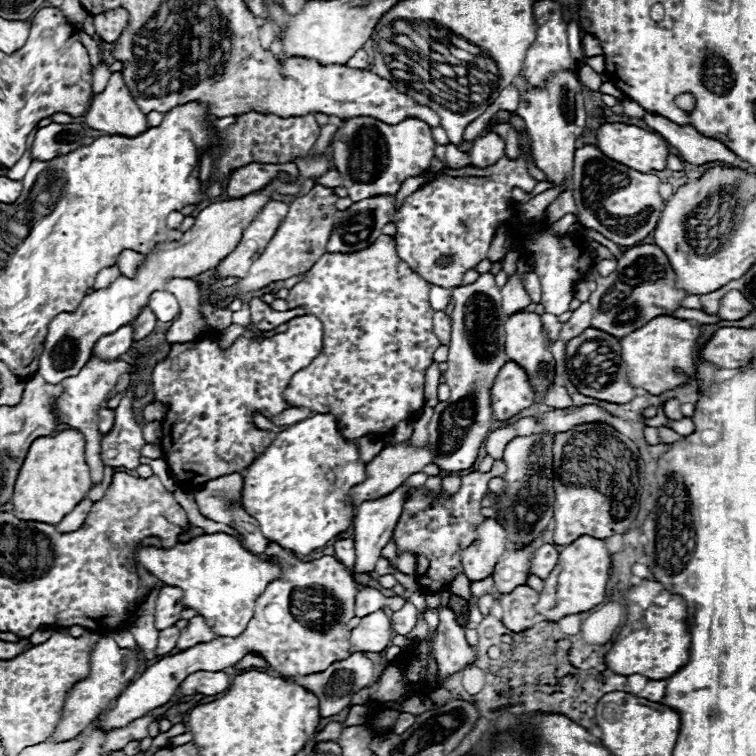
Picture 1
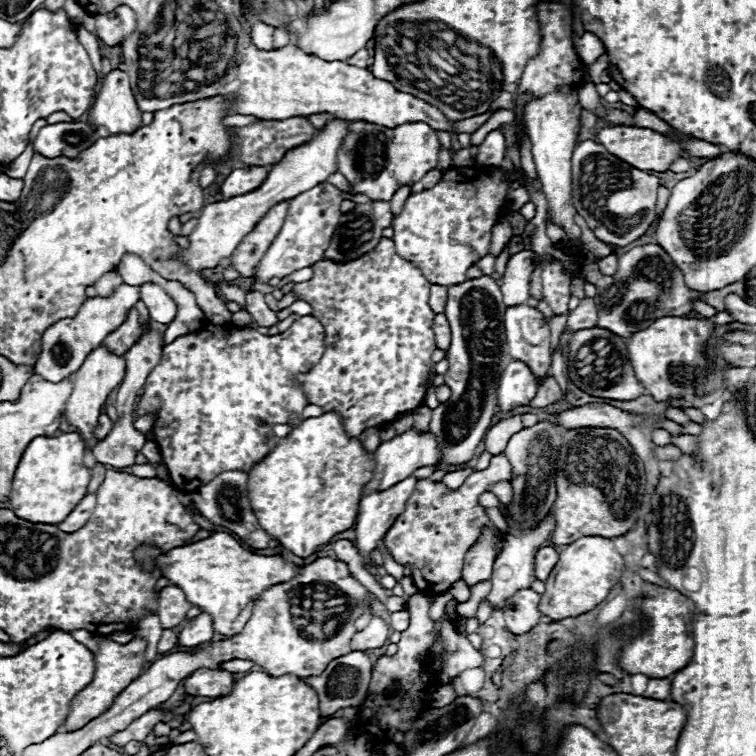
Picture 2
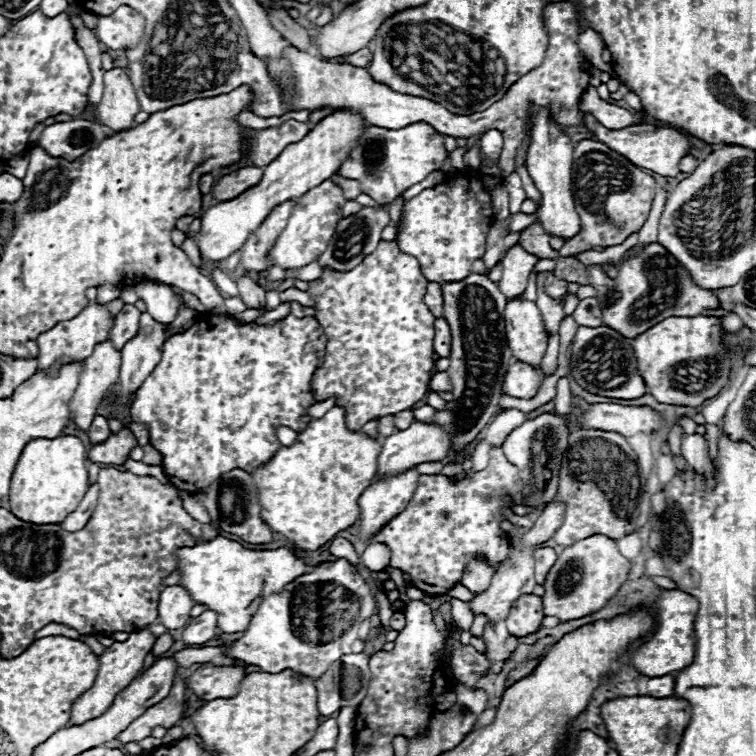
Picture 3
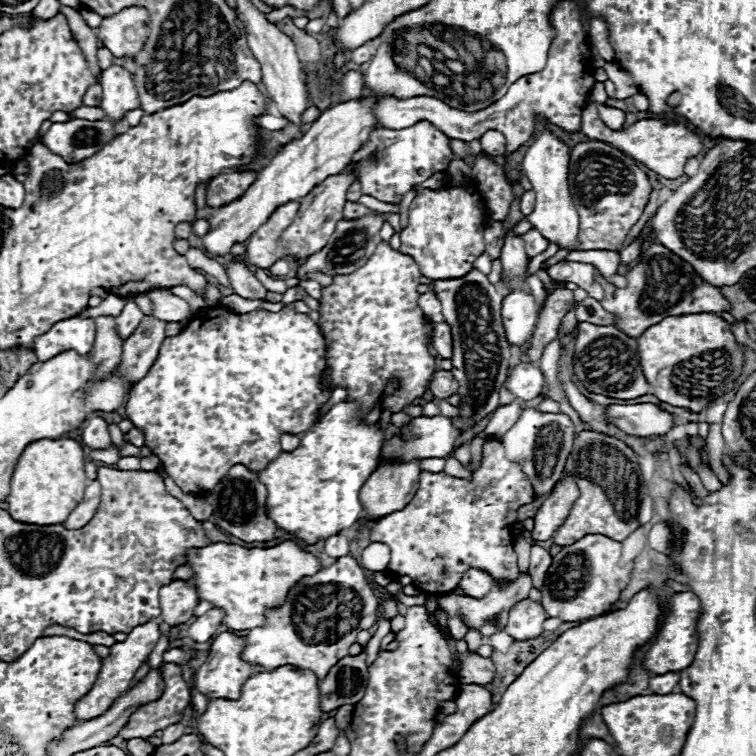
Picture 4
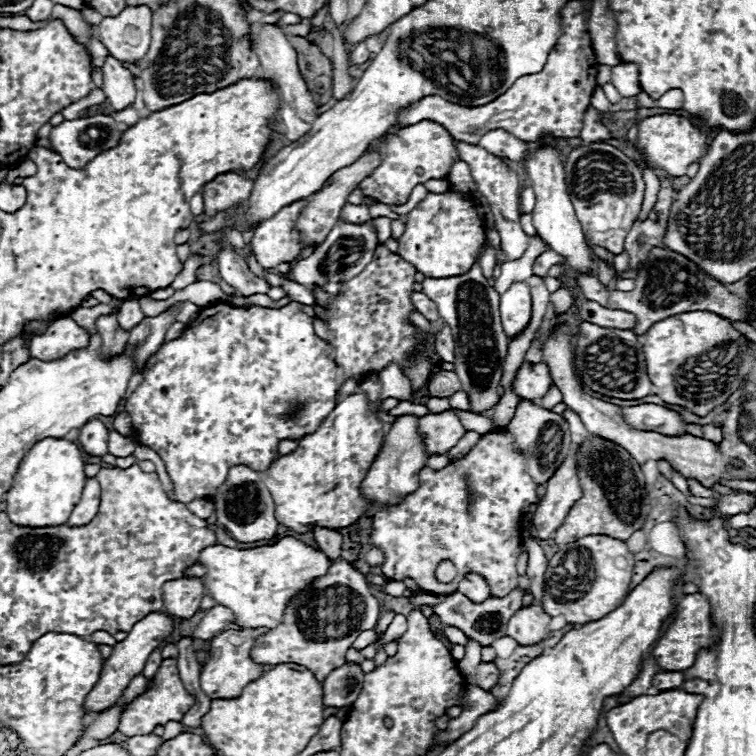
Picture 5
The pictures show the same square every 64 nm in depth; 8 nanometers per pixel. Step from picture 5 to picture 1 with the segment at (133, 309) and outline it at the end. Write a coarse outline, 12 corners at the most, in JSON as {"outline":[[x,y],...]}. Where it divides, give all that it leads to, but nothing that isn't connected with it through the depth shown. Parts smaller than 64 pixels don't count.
{"outline":[[132,326],[100,338],[92,356],[116,360],[132,344]]}

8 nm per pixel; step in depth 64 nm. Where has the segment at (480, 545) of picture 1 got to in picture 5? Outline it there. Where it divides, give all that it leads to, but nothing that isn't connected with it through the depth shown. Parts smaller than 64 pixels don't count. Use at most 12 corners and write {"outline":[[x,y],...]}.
{"outline":[[466,574],[458,592],[484,602],[490,586],[480,574]]}

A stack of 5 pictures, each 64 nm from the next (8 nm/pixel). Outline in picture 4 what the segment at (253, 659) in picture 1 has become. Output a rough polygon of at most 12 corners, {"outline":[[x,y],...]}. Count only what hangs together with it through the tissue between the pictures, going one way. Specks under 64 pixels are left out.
{"outline":[[169,648],[163,661],[182,665],[195,657],[190,649]]}

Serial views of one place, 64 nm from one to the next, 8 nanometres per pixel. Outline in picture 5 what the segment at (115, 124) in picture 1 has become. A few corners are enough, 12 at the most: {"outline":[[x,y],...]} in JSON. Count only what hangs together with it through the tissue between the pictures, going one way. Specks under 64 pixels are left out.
{"outline":[[116,58],[102,66],[112,112],[136,100],[134,76]]}

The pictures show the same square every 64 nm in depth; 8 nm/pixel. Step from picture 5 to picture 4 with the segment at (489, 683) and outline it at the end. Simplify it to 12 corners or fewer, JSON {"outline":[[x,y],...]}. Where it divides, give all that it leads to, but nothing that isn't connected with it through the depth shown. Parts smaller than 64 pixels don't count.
{"outline":[[466,652],[458,666],[462,684],[488,684],[496,676],[490,658]]}

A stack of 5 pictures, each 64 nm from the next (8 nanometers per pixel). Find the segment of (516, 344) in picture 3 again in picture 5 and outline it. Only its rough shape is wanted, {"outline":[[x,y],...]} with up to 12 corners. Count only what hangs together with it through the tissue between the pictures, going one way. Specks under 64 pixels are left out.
{"outline":[[524,282],[500,298],[500,316],[512,340],[532,318],[532,298]]}

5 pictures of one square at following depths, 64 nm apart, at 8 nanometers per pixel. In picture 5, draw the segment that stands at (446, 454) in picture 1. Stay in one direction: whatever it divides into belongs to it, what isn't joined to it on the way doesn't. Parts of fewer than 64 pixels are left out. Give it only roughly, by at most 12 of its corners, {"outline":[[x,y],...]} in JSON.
{"outline":[[478,262],[426,278],[470,412],[500,400],[508,338]]}

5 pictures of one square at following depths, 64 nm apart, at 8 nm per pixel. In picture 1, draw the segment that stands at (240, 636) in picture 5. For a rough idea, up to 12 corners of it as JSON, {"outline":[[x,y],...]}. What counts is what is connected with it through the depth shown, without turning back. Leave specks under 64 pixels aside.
{"outline":[[194,672],[180,694],[214,696],[230,686],[224,672]]}

